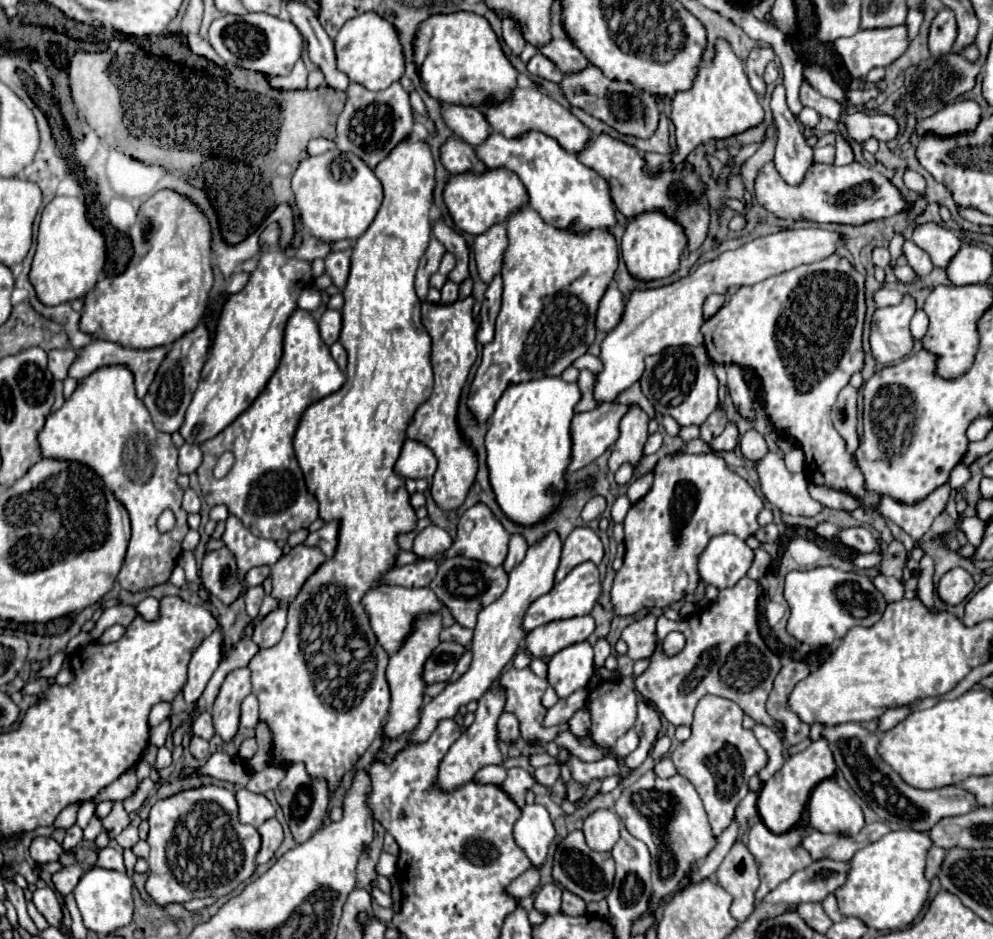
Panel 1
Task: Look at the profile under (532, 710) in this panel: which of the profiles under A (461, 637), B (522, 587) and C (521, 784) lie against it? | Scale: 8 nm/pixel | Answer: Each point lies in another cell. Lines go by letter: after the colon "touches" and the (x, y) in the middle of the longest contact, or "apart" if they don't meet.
A: apart
B: touches (501, 673)
C: apart

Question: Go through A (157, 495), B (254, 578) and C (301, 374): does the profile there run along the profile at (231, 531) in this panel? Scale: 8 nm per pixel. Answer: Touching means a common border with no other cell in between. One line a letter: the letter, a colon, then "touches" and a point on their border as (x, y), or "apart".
A: apart
B: touches (252, 568)
C: touches (253, 533)

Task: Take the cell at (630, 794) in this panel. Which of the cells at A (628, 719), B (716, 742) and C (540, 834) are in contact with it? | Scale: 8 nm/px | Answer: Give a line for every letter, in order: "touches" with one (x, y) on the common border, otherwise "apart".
A: apart
B: touches (702, 802)
C: apart

